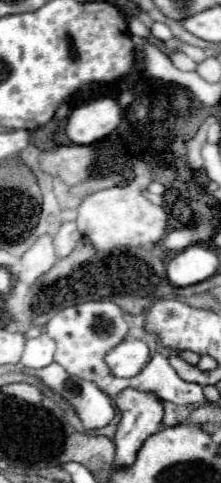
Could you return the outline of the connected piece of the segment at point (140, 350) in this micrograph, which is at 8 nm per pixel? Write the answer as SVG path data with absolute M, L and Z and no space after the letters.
M125 338L107 354L107 366L113 376L135 376L149 360L149 348L143 340Z

